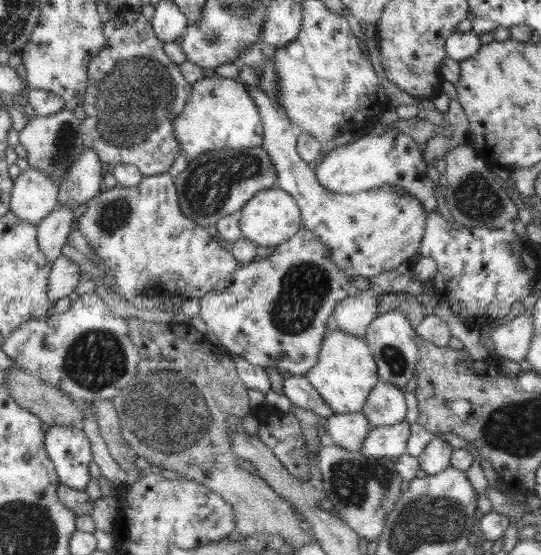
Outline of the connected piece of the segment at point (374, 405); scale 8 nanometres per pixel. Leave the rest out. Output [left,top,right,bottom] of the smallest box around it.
[361,381,407,427]

